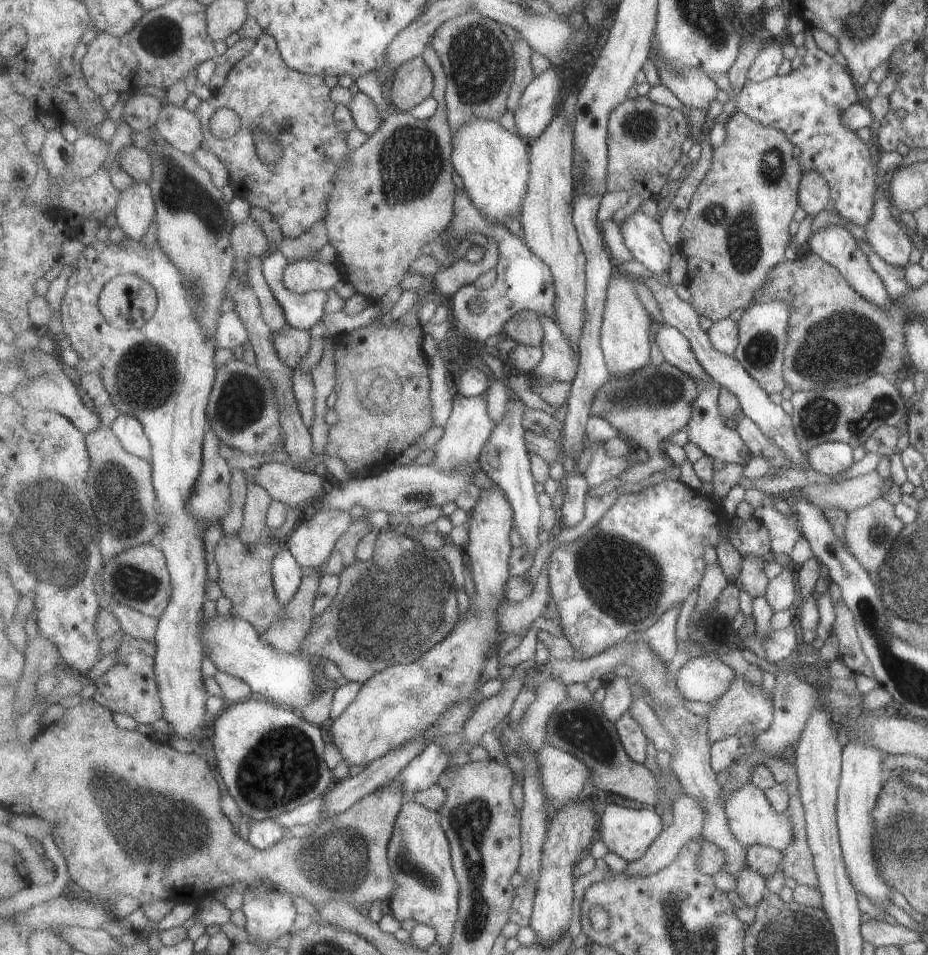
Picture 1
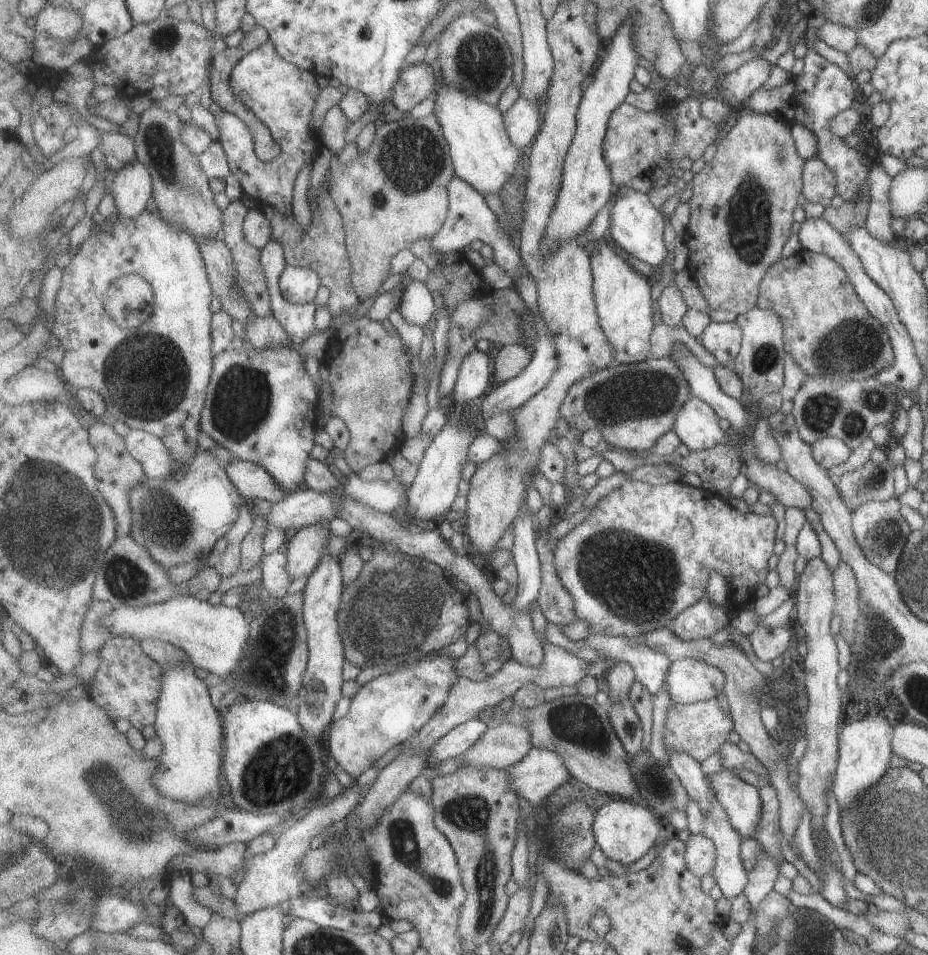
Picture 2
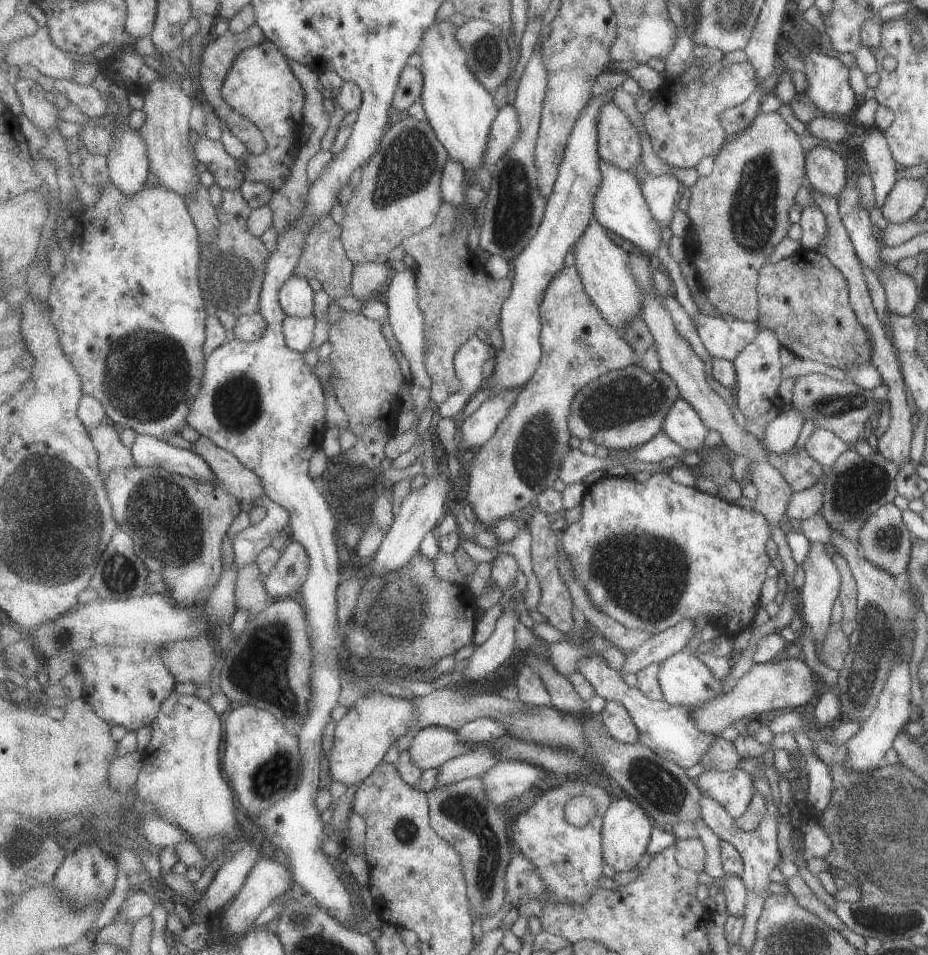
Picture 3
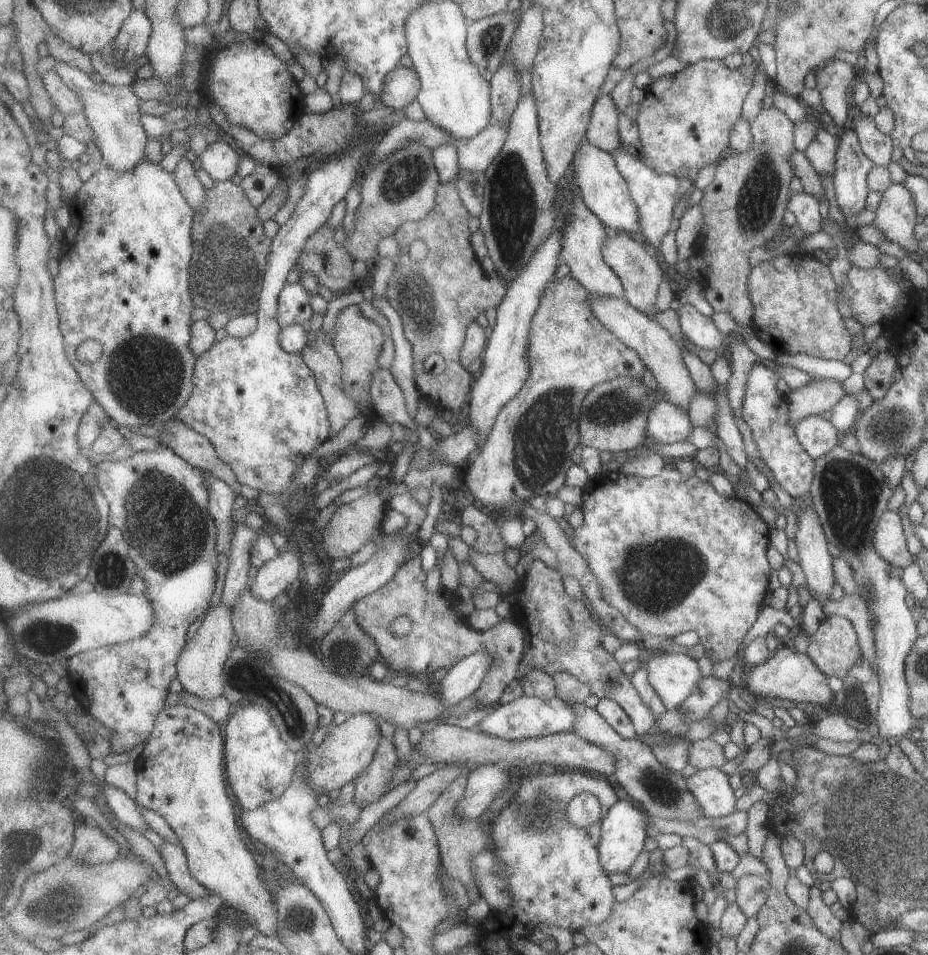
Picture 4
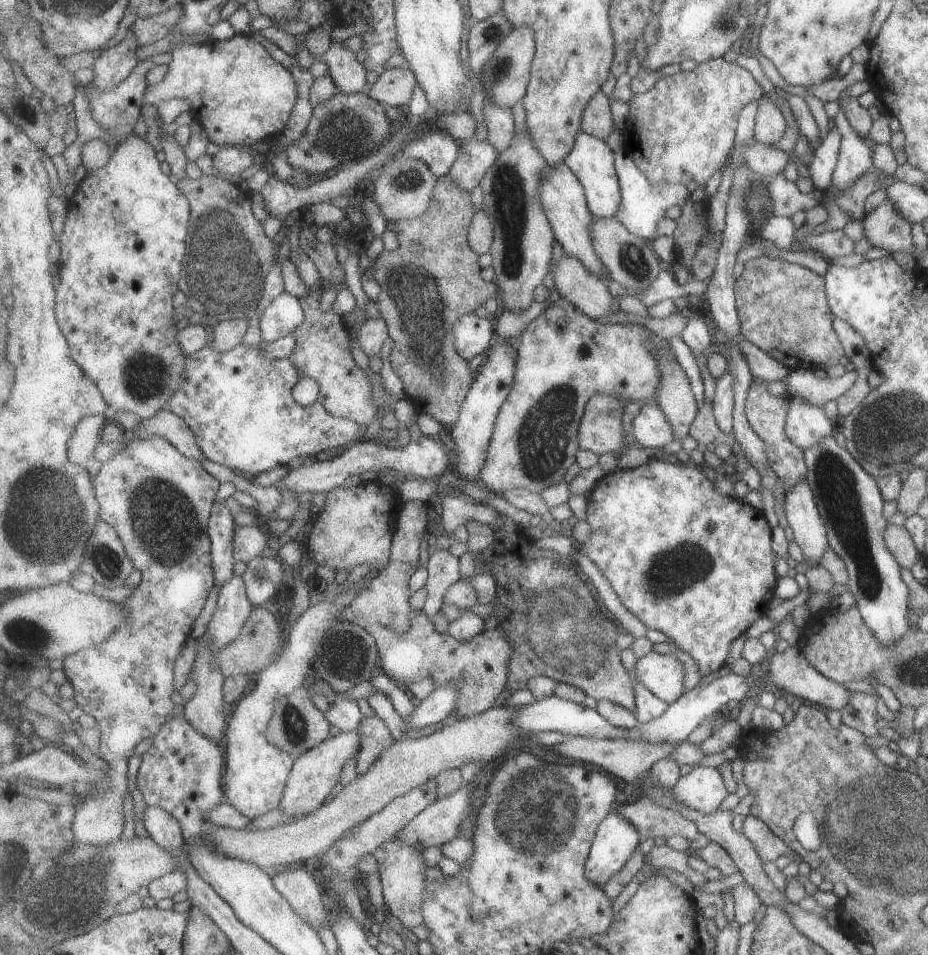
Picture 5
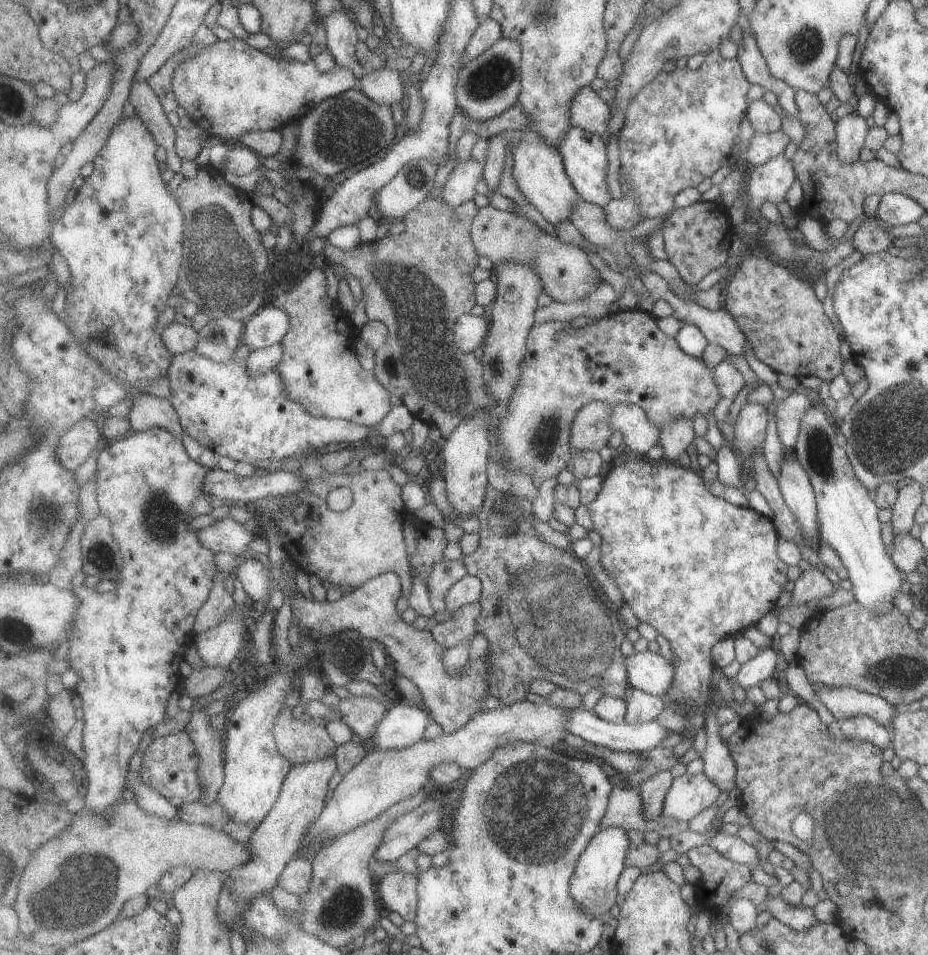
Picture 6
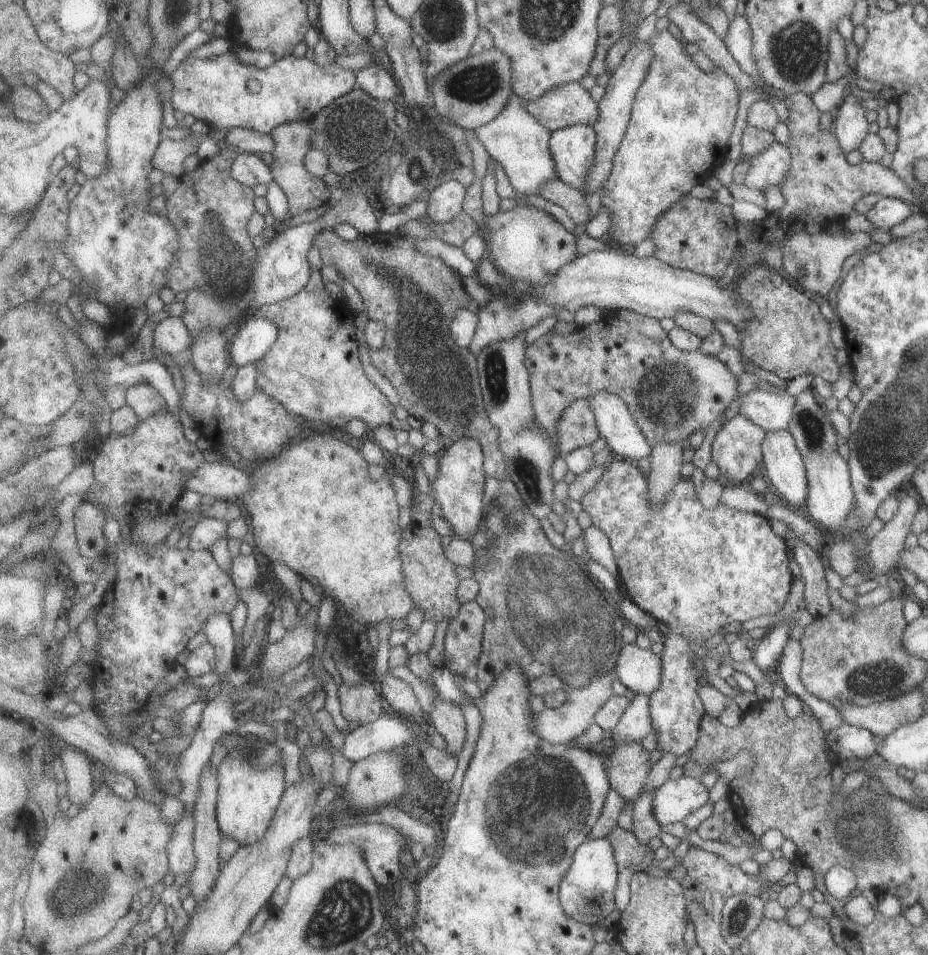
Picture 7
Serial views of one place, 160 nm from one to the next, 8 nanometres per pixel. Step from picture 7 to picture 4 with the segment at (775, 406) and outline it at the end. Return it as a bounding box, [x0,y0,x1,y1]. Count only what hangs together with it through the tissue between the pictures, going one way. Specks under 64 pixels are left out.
[794,415,841,460]

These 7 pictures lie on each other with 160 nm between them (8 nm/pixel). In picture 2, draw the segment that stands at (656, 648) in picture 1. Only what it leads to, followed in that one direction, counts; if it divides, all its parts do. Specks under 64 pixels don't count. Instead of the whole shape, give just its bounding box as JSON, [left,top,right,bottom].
[579,633,672,696]

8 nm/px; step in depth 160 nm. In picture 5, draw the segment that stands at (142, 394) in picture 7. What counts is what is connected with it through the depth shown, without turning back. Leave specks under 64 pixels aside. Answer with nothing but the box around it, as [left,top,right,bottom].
[134,410,205,462]

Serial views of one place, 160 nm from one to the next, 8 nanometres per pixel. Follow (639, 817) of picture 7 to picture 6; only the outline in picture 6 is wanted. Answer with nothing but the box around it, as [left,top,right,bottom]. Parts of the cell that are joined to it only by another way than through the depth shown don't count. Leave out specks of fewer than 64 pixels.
[640,771,675,819]

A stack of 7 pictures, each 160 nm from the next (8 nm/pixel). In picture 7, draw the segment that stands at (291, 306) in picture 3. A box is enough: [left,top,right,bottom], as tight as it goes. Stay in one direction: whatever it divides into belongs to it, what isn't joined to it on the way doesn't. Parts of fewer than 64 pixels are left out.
[230,317,278,368]

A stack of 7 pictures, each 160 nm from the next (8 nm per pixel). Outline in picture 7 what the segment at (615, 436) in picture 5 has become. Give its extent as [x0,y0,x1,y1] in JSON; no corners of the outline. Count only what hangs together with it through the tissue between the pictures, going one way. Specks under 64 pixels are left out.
[558,399,600,457]

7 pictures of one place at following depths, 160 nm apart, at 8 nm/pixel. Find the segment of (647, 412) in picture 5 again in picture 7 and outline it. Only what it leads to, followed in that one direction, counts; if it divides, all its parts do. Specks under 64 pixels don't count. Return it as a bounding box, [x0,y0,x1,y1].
[588,391,654,463]

